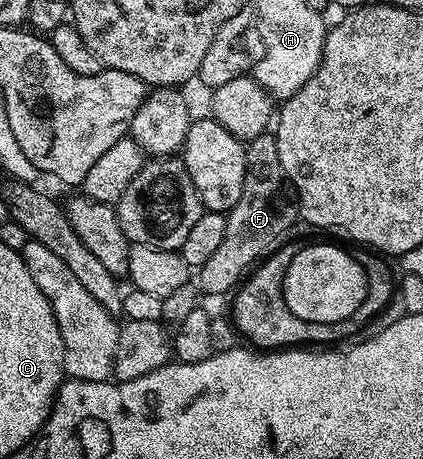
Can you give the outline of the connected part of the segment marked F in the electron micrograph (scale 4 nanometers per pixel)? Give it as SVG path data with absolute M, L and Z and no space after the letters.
M273 133L256 136L251 142L245 143L245 148L244 192L240 192L240 200L236 200L236 204L226 214L224 240L220 248L216 248L216 253L196 274L196 282L203 295L229 295L251 273L255 264L269 258L287 241L296 221L296 206L291 195L290 198L286 195L288 179L284 164L280 164L280 152L276 148Z

